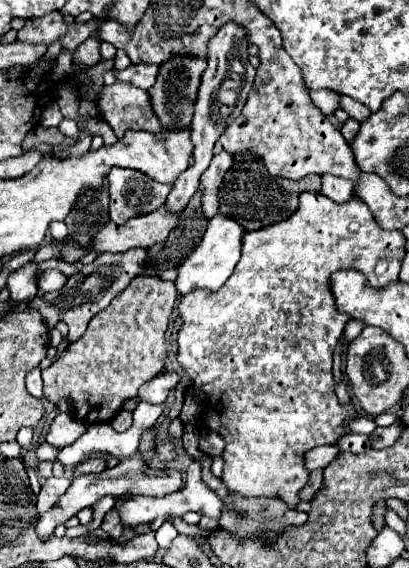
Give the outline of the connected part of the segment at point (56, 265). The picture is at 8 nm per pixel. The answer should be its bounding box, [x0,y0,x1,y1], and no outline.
[38,260,70,276]

